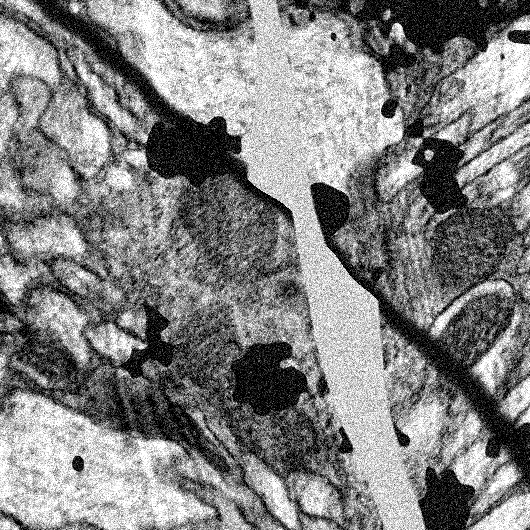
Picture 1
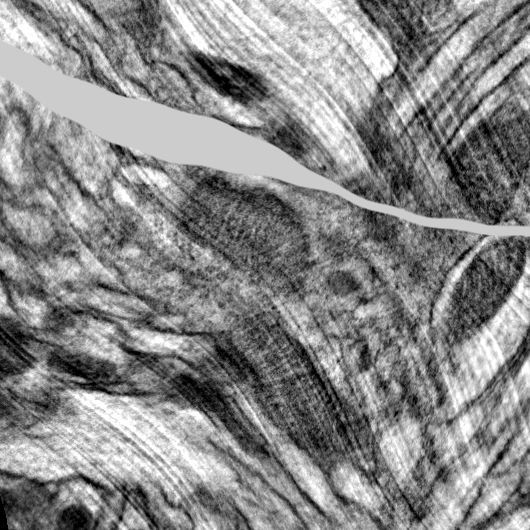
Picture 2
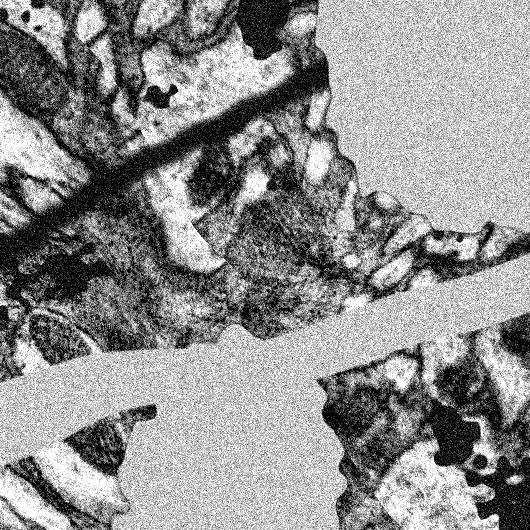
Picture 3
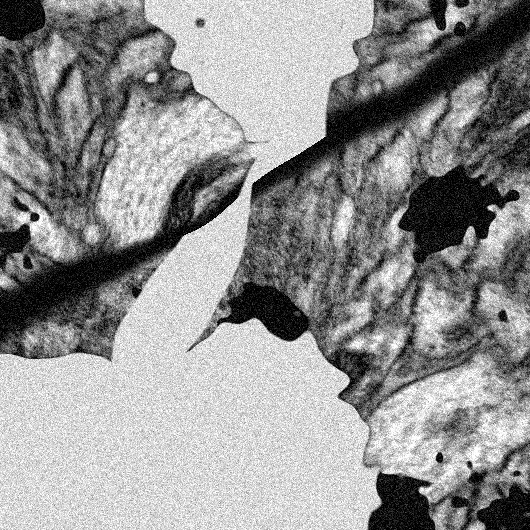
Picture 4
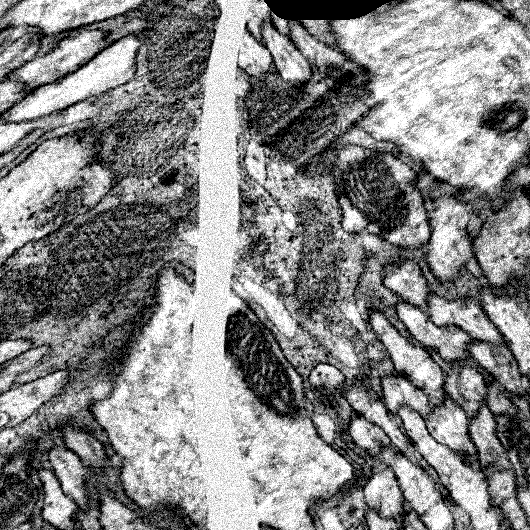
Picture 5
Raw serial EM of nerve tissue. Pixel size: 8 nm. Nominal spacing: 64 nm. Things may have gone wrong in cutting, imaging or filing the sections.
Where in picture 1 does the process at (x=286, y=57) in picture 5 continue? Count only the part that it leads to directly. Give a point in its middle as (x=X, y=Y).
(x=269, y=487)

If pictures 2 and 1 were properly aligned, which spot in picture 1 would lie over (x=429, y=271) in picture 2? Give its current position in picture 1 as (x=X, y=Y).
(x=420, y=313)

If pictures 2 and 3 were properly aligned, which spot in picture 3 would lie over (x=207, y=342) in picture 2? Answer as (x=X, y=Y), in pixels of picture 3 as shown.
(x=362, y=380)

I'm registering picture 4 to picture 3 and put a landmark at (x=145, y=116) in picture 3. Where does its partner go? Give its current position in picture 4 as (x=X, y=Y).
(x=123, y=144)

